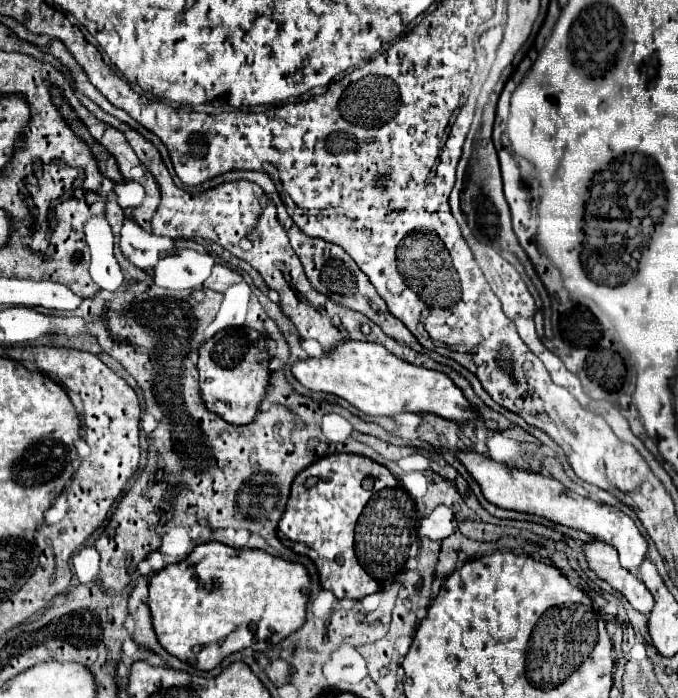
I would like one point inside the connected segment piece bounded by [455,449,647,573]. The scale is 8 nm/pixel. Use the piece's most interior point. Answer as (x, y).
(503, 485)

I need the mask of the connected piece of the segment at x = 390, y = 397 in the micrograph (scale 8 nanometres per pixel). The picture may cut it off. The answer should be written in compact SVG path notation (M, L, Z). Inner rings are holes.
M337 343L321 359L309 357L293 363L291 373L305 389L337 395L369 415L393 417L399 413L435 413L457 423L465 423L477 417L477 413L469 409L469 403L463 393L445 373L405 363L403 359L395 357L383 345L377 343Z

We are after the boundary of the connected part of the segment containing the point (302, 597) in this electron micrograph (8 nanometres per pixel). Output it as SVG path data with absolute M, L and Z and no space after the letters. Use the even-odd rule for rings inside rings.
M209 541L209 543L197 545L183 561L179 561L175 565L167 565L165 569L157 571L149 579L149 599L147 599L147 605L149 605L149 611L151 611L151 621L153 621L153 629L155 629L159 645L169 655L177 657L179 661L183 661L183 663L187 663L187 665L191 665L195 669L201 669L201 671L211 671L227 655L231 655L235 651L243 651L247 647L251 647L255 651L267 651L275 643L283 641L287 635L297 631L305 623L305 603L307 601L309 601L309 575L307 575L307 569L301 563L289 563L289 561L273 557L273 555L269 555L269 553L265 553L261 549L235 549L235 547L229 547L229 545L219 543L219 541Z

